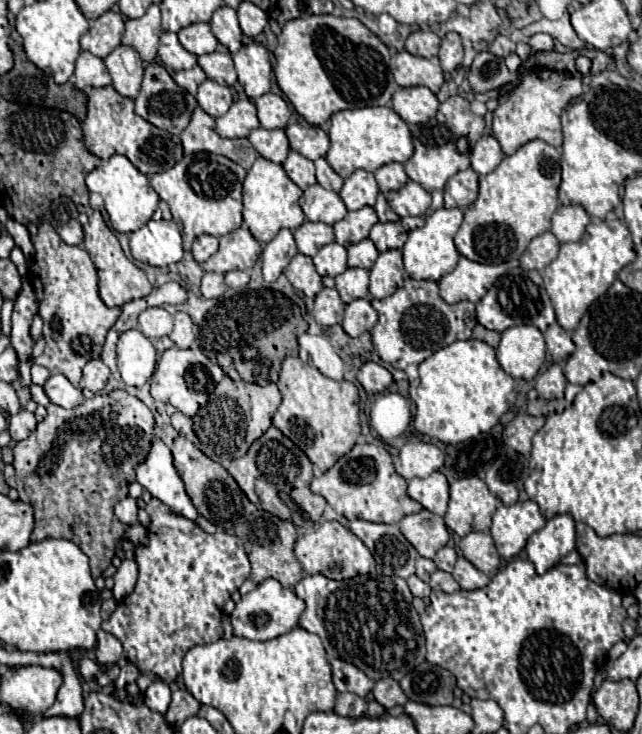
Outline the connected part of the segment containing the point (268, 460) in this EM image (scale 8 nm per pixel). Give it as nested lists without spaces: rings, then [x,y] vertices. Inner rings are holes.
[[[270,427],[260,439],[256,439],[242,459],[234,459],[228,467],[228,473],[236,479],[240,489],[246,493],[246,497],[254,505],[266,511],[272,511],[272,515],[276,515],[278,519],[292,521],[298,527],[306,527],[310,523],[318,523],[322,517],[326,499],[320,495],[312,495],[310,491],[310,481],[314,477],[310,459],[276,427]],[[258,483],[272,485],[276,489],[276,495],[270,495],[270,497],[260,495]],[[264,505],[270,505],[270,507],[264,507]]]

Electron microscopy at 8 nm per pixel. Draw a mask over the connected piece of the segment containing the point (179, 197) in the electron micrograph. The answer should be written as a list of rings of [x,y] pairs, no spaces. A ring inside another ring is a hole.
[[[194,153],[184,155],[178,165],[154,173],[148,177],[154,191],[160,195],[162,201],[170,205],[172,217],[182,227],[184,251],[190,253],[194,237],[208,233],[214,237],[222,237],[236,227],[242,225],[242,181],[246,177],[244,167],[230,161],[224,155],[214,153]]]

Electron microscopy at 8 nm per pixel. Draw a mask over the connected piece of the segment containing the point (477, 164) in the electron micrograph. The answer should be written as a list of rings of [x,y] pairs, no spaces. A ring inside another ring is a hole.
[[[492,135],[480,137],[472,149],[472,169],[478,175],[488,175],[498,167],[502,159],[504,159],[504,153]]]

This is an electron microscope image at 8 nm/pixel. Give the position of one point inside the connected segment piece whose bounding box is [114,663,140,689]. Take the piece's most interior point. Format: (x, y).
(128, 673)

